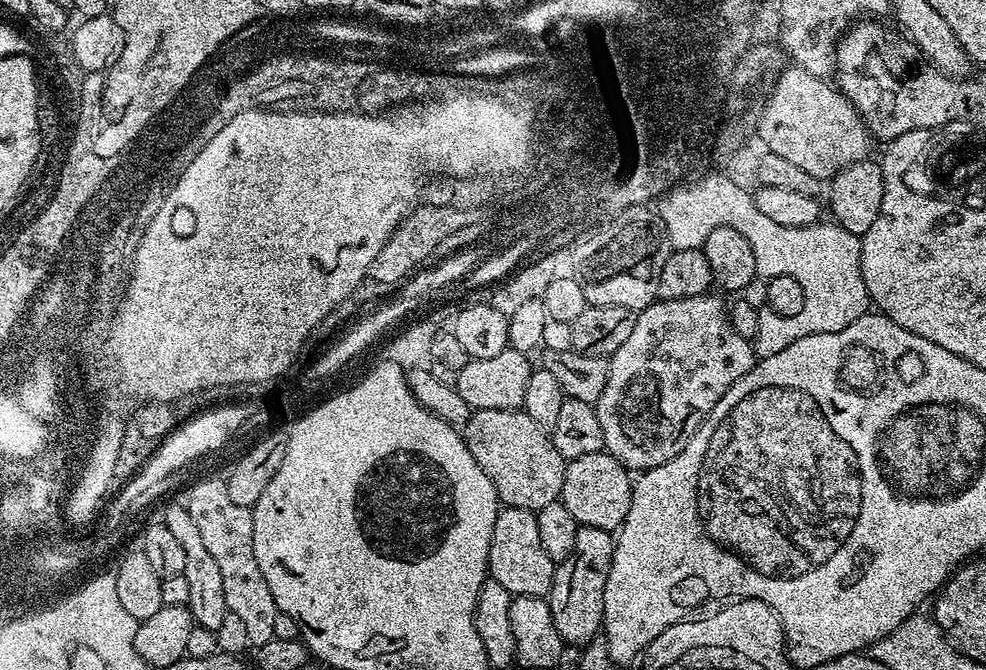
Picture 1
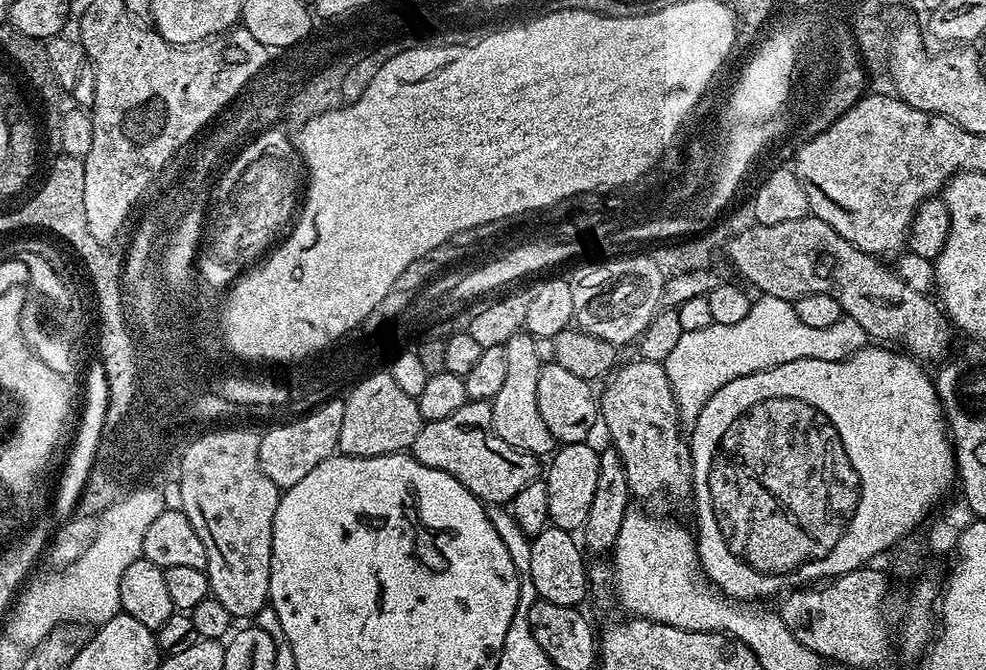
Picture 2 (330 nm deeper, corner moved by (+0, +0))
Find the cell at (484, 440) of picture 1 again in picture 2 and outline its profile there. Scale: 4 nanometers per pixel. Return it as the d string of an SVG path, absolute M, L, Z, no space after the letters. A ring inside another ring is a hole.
M469 400L446 418L425 422L418 430L418 438L414 438L410 455L422 466L450 474L488 506L507 505L522 486L537 480L542 472L537 457L514 450L514 446L506 446L498 438L492 425L492 406L486 400Z

